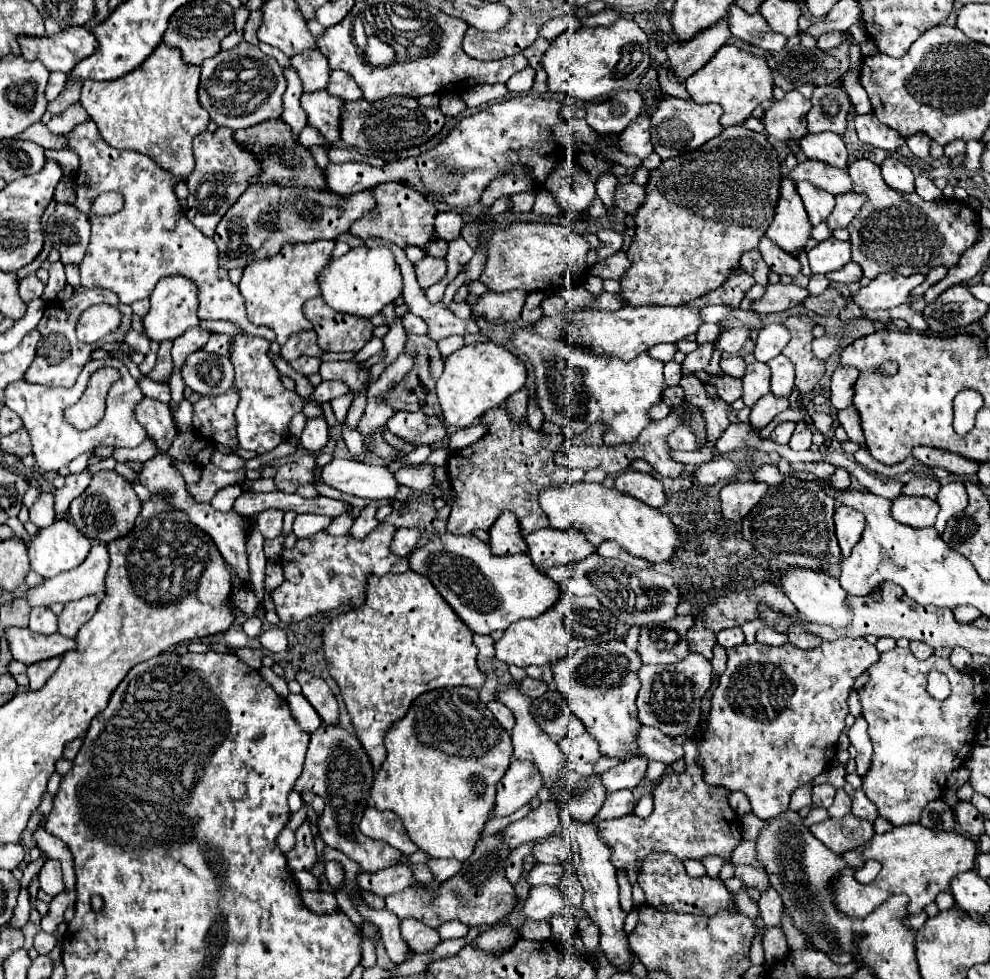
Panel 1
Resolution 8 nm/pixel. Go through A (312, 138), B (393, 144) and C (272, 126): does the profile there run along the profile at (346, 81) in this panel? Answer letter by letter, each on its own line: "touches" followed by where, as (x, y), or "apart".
A: apart
B: touches (353, 99)
C: apart

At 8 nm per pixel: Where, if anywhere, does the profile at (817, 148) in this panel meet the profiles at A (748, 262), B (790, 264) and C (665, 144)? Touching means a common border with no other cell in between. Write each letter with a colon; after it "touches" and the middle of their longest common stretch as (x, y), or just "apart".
A: apart
B: apart
C: apart

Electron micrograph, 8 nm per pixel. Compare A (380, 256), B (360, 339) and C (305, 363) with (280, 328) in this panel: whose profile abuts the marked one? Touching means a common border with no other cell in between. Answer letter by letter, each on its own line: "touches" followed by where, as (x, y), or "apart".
A: touches (319, 277)
B: touches (303, 311)
C: apart

